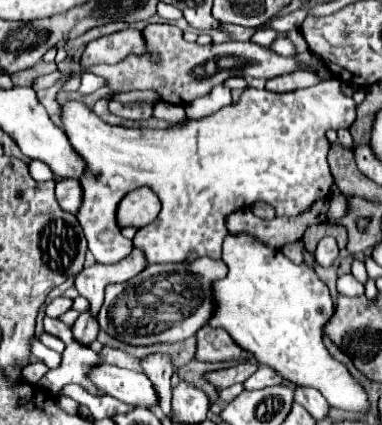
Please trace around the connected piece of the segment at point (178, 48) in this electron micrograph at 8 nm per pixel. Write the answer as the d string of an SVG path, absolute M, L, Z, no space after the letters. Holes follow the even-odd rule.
M148 24L144 28L144 38L148 52L144 56L130 56L114 66L88 66L86 72L104 76L110 90L128 92L128 90L156 90L164 102L170 104L190 104L192 100L206 96L214 86L222 84L230 76L252 76L270 80L274 76L290 74L302 68L298 56L278 56L270 48L262 48L252 42L222 42L222 44L190 44L182 38L182 30L172 24ZM158 50L160 62L150 62L150 54Z

